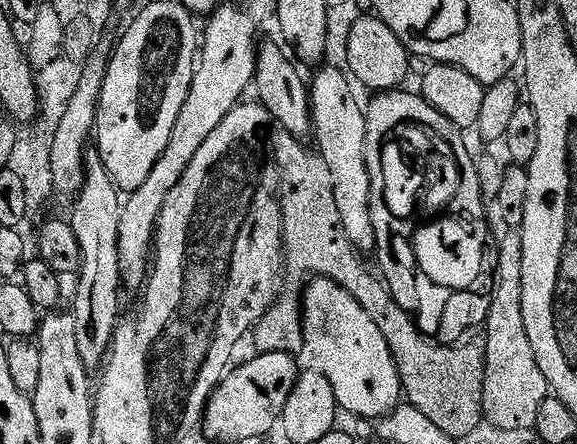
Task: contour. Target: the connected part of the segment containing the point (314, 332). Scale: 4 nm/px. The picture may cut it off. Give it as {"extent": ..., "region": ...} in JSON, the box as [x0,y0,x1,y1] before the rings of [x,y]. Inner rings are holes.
{"extent":[302,278,401,421],"region":[[[313,278],[312,283],[302,291],[302,318],[304,320],[304,351],[313,359],[315,370],[321,371],[334,389],[337,408],[349,410],[362,419],[378,421],[388,415],[401,402],[400,370],[392,358],[392,350],[382,337],[378,325],[370,321],[370,313],[358,305],[358,301],[346,287],[332,279]]]}

